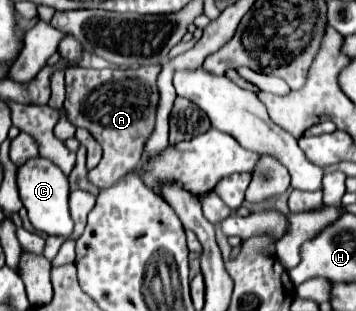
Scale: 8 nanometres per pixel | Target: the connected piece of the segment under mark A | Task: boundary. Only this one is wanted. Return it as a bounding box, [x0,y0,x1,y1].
[64,66,160,190]

